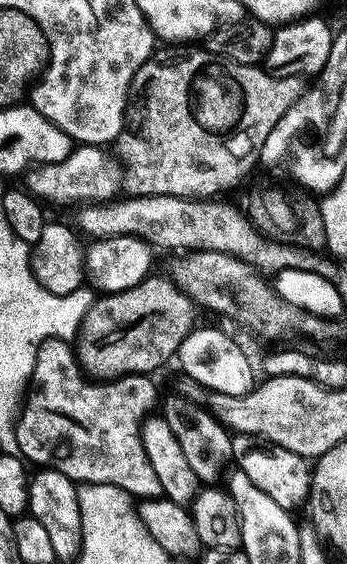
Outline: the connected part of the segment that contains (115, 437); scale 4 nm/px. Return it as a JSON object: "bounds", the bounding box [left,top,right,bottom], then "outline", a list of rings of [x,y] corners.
{"bounds":[17,340,162,498],"outline":[[[44,340],[37,348],[37,361],[31,381],[33,389],[24,401],[17,422],[17,447],[20,455],[30,465],[41,464],[37,466],[62,472],[74,482],[119,486],[134,498],[160,497],[162,490],[159,478],[155,478],[155,470],[151,470],[151,462],[141,441],[142,425],[152,413],[149,411],[157,396],[157,388],[149,380],[152,379],[142,374],[123,376],[120,380],[108,382],[90,382],[77,363],[74,349],[66,341]]]}

